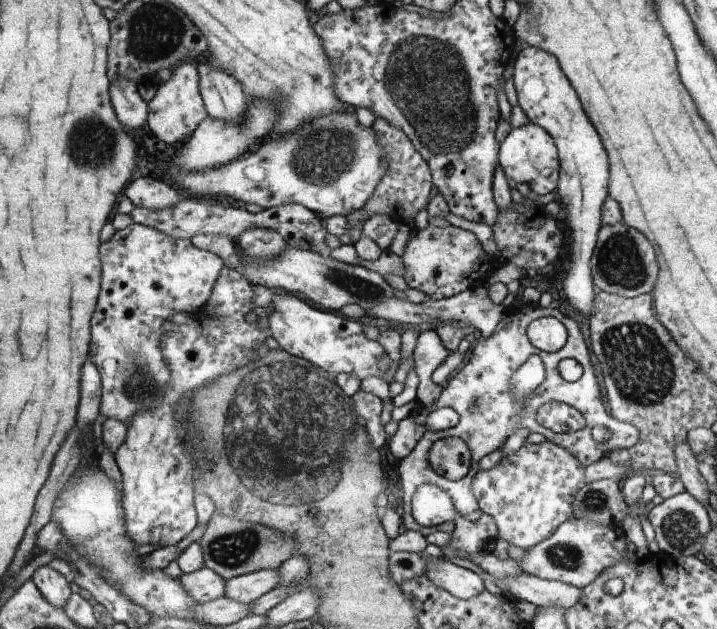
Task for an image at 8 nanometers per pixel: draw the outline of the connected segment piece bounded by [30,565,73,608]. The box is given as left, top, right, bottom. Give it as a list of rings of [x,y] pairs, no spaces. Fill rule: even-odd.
[[[43,565],[35,570],[30,580],[39,587],[43,596],[46,596],[51,604],[57,608],[65,608],[73,590],[61,572],[57,572],[51,566]]]

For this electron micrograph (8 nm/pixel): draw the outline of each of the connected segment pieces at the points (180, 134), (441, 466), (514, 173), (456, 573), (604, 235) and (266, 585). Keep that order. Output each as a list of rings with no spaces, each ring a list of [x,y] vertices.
[[[185,61],[177,65],[171,80],[160,84],[148,105],[150,113],[147,124],[155,136],[167,144],[188,140],[199,124],[210,116],[200,91],[200,74],[196,62]]]
[[[459,437],[438,440],[428,457],[435,471],[454,481],[465,478],[471,470],[472,452]]]
[[[529,122],[522,127],[513,128],[500,144],[499,163],[511,184],[523,182],[539,195],[549,192],[557,194],[562,170],[558,144],[542,126]]]
[[[421,554],[426,558],[426,574],[440,588],[454,594],[456,597],[469,600],[485,591],[483,580],[467,568],[458,566],[442,557]]]
[[[620,222],[613,226],[603,226],[598,234],[594,255],[592,256],[594,281],[598,290],[632,299],[655,290],[659,264],[657,250],[645,238],[643,232],[631,228],[627,223]]]
[[[263,569],[227,581],[226,594],[240,603],[254,602],[277,588],[282,574],[277,569]]]

